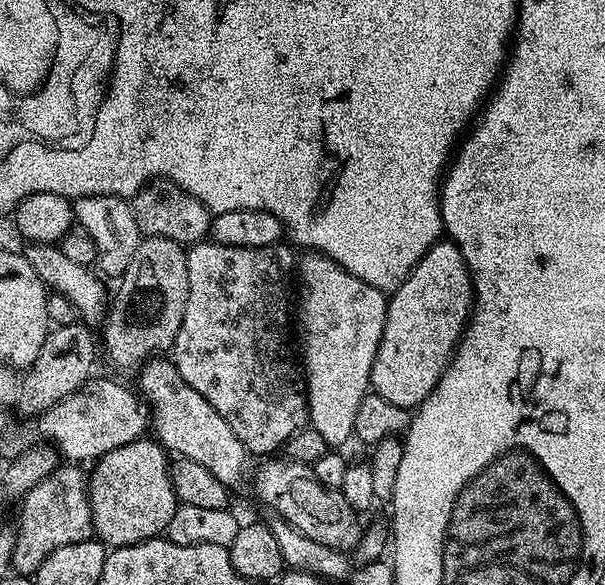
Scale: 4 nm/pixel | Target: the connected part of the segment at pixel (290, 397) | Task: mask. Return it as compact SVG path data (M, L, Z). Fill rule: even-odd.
M278 242L262 248L244 248L194 243L185 253L189 287L187 310L171 349L173 365L183 374L183 382L203 394L203 398L219 410L223 422L235 430L245 449L260 458L280 453L285 443L309 424L303 376L295 356L293 361L289 353L289 279L295 276L294 249L283 245Z

